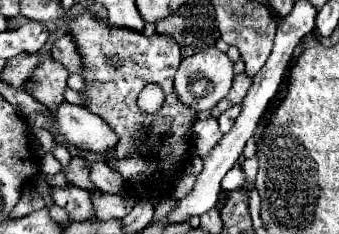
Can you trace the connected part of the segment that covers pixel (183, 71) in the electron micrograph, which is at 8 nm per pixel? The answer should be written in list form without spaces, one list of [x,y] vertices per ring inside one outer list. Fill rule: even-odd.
[[[211,46],[189,58],[183,58],[174,77],[174,88],[181,96],[180,100],[183,104],[187,104],[195,112],[205,112],[215,108],[217,102],[221,102],[227,96],[227,92],[231,90],[233,76],[235,76],[233,62],[229,60],[229,56],[219,52],[215,46]]]

